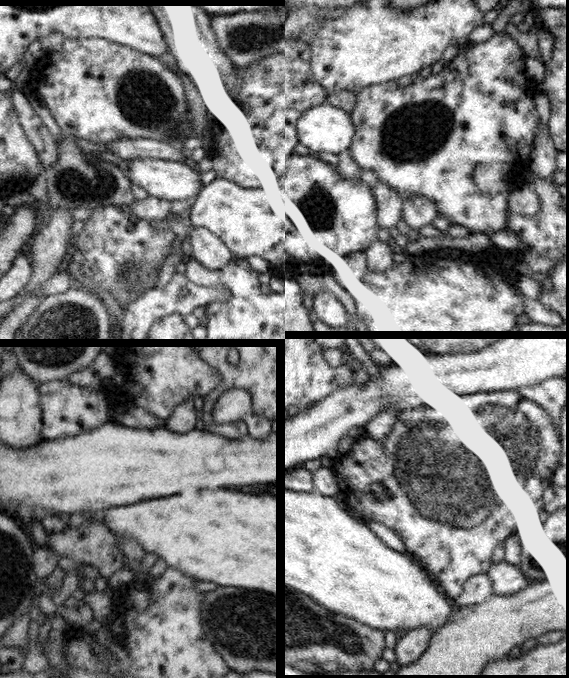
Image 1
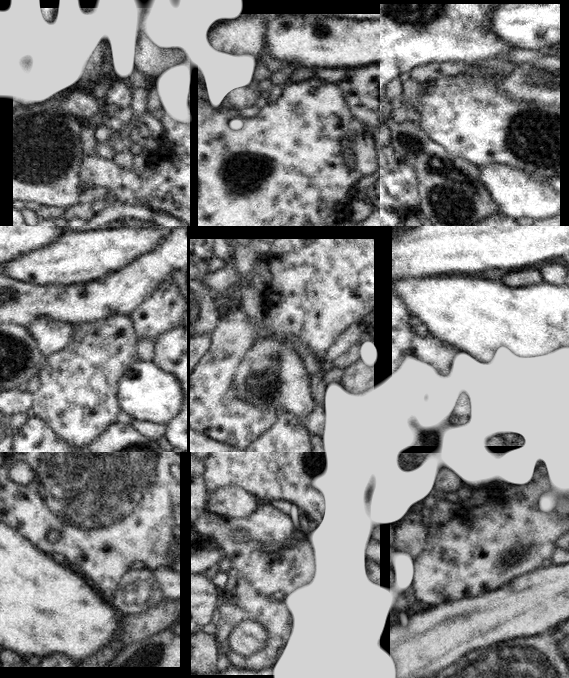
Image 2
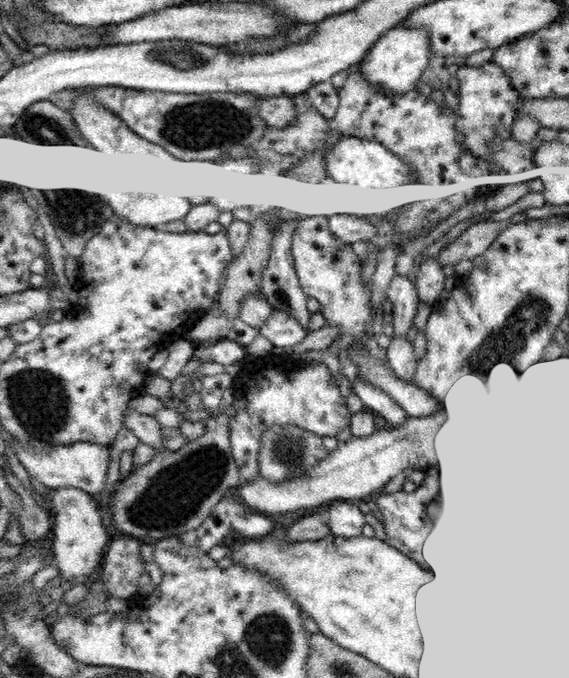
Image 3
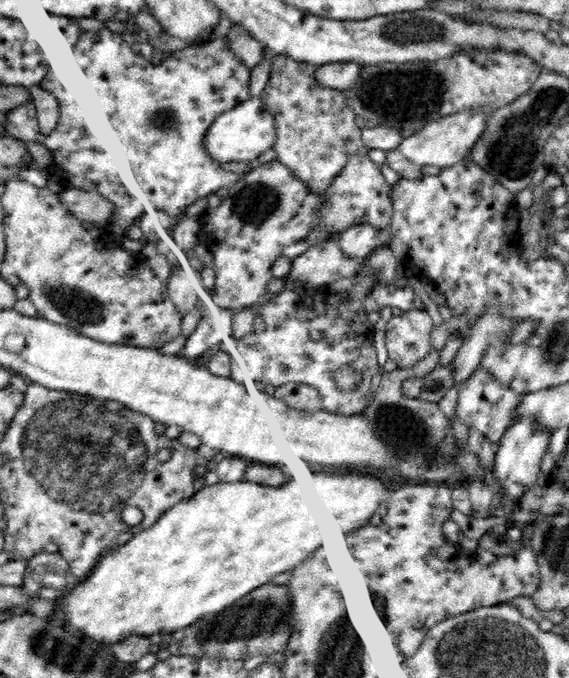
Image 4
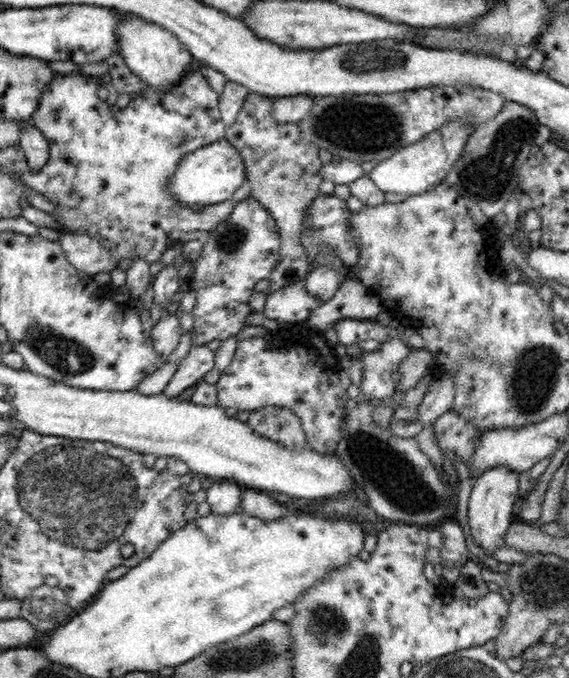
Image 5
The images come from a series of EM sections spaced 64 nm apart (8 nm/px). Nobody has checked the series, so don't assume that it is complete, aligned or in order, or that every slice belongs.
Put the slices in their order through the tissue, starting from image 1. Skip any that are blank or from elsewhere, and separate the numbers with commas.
1, 2, 4, 5, 3

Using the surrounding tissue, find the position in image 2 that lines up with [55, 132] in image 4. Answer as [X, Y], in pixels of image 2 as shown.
[341, 168]

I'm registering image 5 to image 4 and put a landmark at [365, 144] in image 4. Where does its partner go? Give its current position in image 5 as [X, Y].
[332, 178]

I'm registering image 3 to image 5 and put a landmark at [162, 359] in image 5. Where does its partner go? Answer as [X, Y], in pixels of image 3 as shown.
[404, 375]

